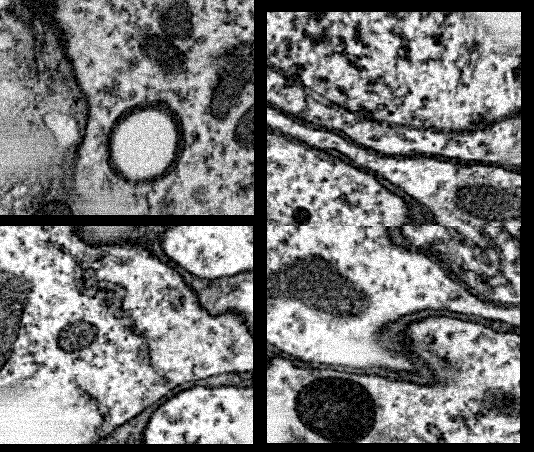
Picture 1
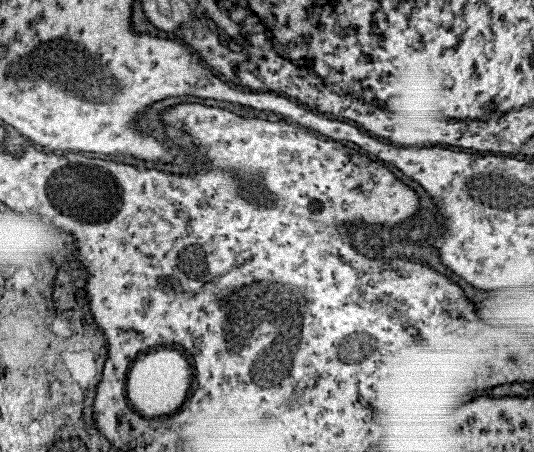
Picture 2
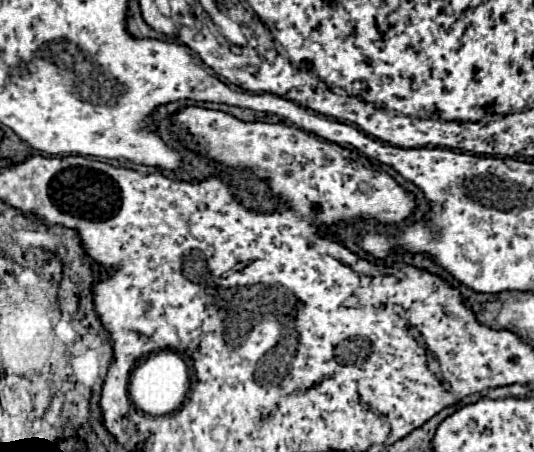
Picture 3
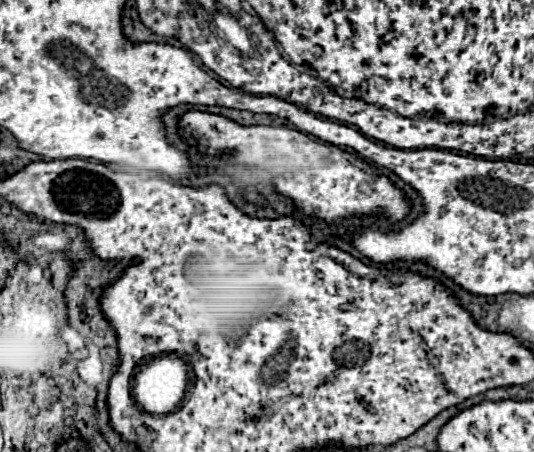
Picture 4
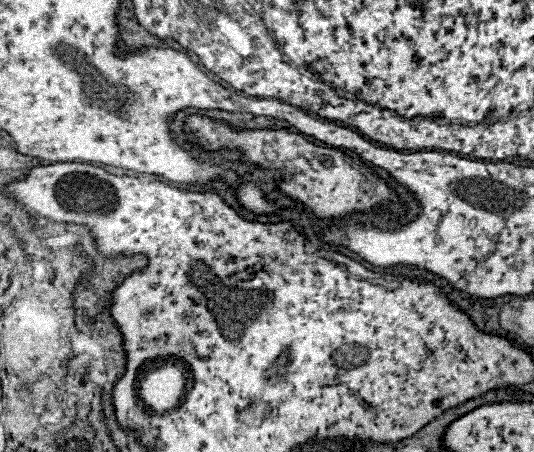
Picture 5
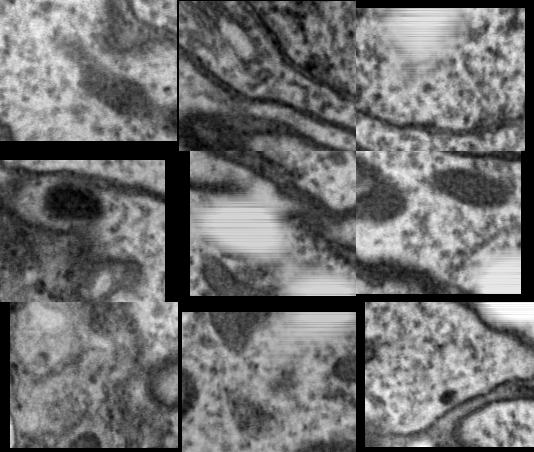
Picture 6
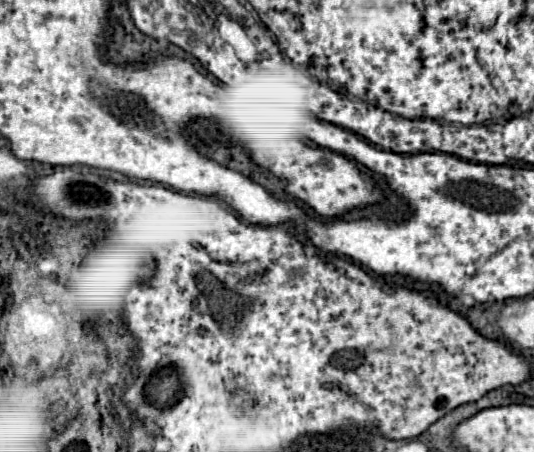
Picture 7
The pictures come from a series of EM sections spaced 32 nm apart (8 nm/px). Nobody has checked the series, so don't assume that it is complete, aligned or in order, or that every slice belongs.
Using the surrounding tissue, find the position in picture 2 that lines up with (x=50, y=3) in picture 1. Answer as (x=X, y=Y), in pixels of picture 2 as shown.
(x=63, y=240)

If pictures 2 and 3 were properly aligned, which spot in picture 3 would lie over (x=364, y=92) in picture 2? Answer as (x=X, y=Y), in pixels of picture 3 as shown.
(x=364, y=92)

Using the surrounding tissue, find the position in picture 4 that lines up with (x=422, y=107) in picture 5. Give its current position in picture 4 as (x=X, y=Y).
(x=422, y=107)

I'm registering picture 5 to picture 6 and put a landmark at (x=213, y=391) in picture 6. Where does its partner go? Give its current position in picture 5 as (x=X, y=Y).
(x=209, y=381)

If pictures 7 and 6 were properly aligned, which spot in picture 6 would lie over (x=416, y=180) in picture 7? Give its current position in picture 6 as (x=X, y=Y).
(x=402, y=172)

